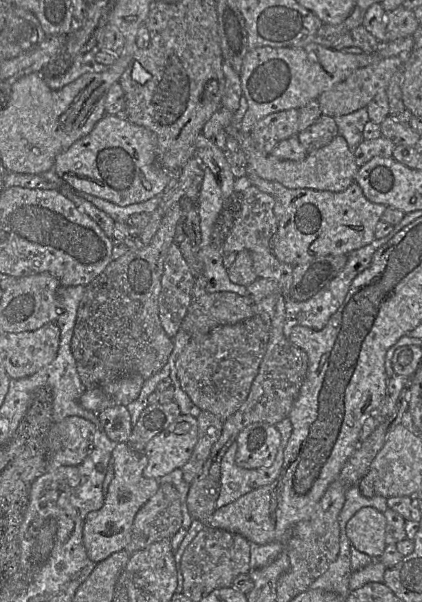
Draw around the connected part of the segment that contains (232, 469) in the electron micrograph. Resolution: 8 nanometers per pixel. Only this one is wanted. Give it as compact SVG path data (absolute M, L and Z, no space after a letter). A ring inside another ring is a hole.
M289 417L275 426L281 434L281 443L271 466L257 469L239 467L235 461L238 450L237 440L227 450L221 462L221 491L216 502L217 509L238 500L252 490L271 484L279 476L293 426Z

